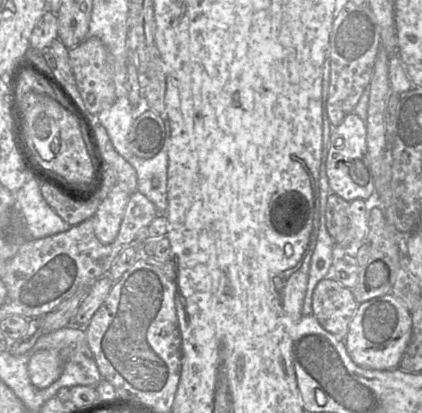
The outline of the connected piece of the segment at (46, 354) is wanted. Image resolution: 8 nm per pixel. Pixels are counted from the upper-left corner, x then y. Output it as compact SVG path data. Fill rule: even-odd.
M39 350L28 361L31 383L38 389L45 389L56 381L62 373L64 358L58 350Z

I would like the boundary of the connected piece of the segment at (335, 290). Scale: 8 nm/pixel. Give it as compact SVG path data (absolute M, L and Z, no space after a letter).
M330 277L320 280L312 294L312 315L340 340L346 337L357 307L352 290Z

